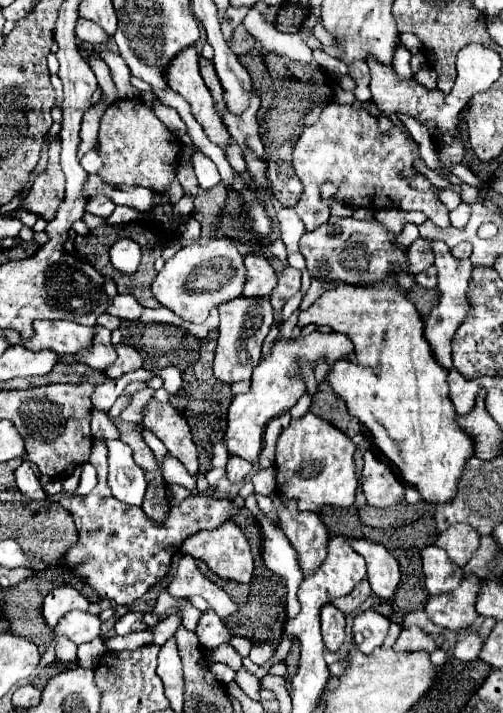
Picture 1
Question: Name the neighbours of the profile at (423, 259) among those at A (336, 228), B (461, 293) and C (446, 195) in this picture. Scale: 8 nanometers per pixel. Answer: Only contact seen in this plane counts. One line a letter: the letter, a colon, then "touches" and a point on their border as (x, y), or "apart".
A: touches (408, 262)
B: touches (433, 252)
C: apart

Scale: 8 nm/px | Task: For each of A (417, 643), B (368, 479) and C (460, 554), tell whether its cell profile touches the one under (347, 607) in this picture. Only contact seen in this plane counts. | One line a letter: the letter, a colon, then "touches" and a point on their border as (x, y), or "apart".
A: apart
B: apart
C: apart

